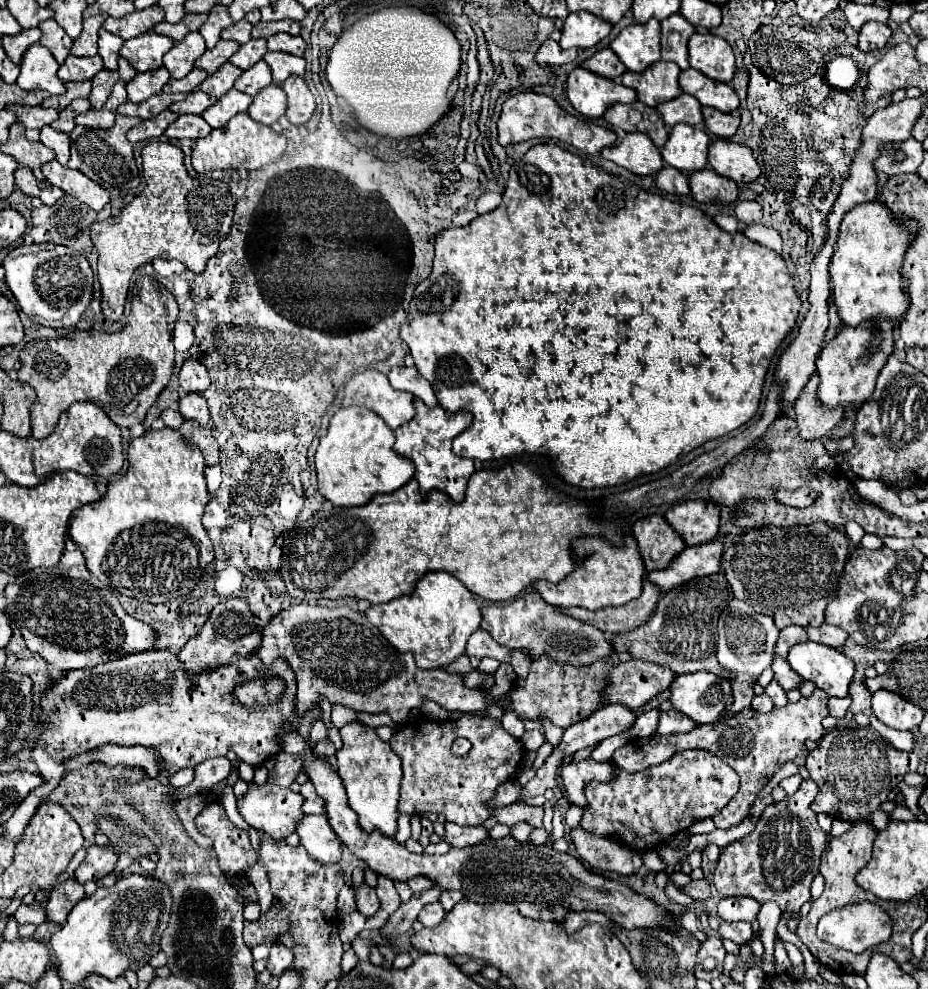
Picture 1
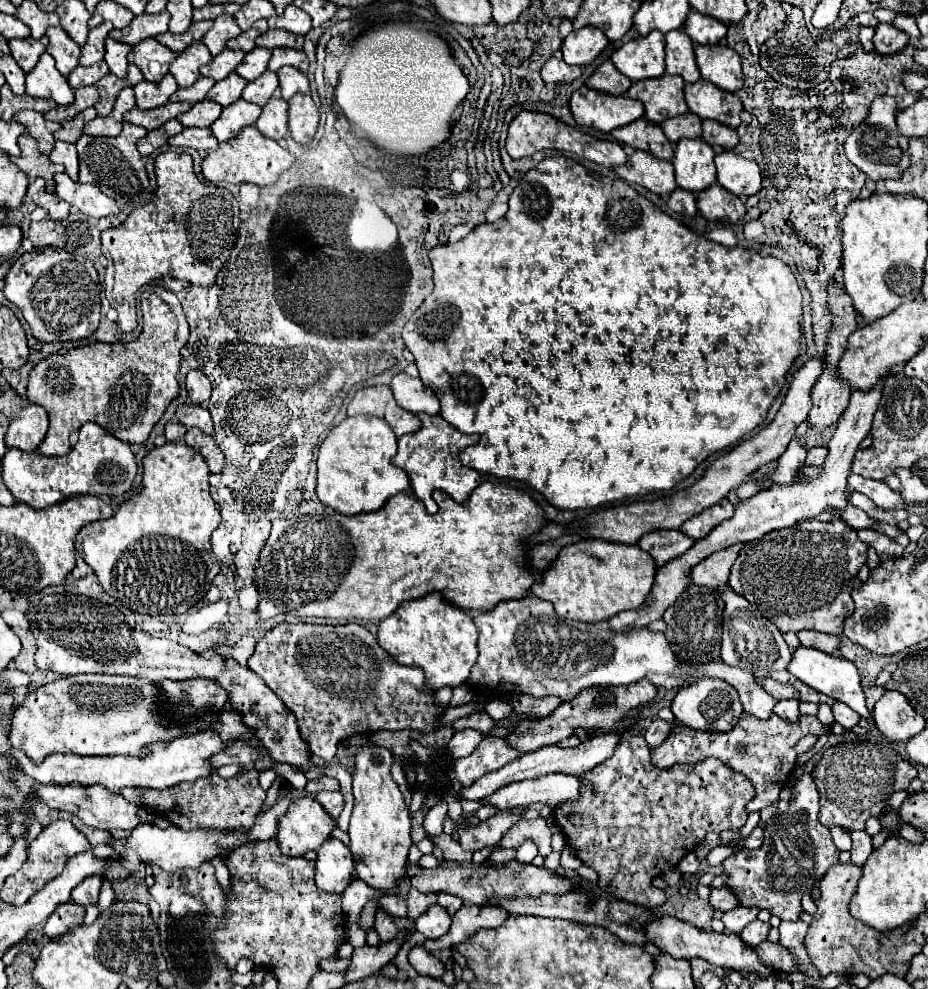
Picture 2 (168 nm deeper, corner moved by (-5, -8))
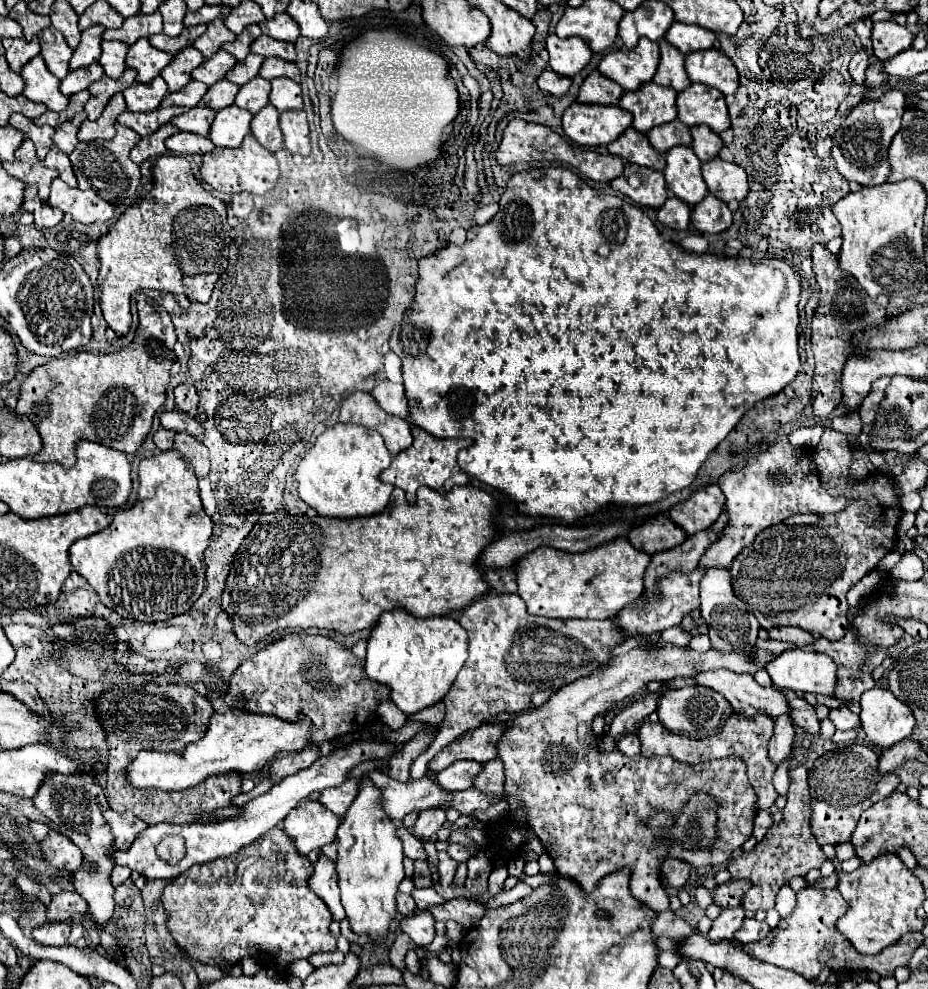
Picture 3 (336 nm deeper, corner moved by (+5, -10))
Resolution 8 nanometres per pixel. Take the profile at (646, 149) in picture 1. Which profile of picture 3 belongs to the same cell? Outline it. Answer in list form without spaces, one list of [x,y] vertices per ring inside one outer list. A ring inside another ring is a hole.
[[[625,165],[623,175],[613,179],[611,187],[643,207],[659,209],[667,199],[667,185],[665,185],[663,173],[645,169],[645,167],[637,167],[637,165]],[[631,177],[637,183],[631,183],[629,181]]]

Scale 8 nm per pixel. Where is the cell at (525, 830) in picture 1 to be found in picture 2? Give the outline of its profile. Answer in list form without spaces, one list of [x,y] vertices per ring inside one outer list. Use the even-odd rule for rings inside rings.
[[[495,849],[491,855],[489,855],[489,861],[491,863],[507,863],[515,857],[515,849]]]

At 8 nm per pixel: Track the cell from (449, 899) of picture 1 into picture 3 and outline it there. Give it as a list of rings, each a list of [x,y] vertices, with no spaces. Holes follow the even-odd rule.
[[[429,887],[429,889],[413,889],[411,895],[413,895],[417,907],[421,907],[421,909],[427,909],[429,905],[435,905],[435,903],[445,903],[445,899],[433,887]]]

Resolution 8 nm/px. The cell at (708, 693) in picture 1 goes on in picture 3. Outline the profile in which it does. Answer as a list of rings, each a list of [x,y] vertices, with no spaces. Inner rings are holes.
[[[681,687],[681,689],[667,689],[659,699],[659,721],[673,733],[685,735],[691,739],[705,739],[711,735],[717,735],[717,731],[723,727],[725,719],[733,713],[729,703],[725,703],[725,697],[717,695],[709,687]]]

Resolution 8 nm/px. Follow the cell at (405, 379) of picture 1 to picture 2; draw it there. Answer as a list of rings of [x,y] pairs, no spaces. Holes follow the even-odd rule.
[[[397,373],[391,381],[391,391],[399,407],[411,413],[439,415],[437,395],[421,383],[419,377],[409,377],[407,373]]]

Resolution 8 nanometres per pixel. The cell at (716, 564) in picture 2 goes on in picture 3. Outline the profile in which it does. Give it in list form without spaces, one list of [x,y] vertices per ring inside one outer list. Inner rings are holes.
[[[779,435],[767,449],[757,451],[741,469],[731,469],[719,477],[719,487],[727,497],[727,525],[721,531],[721,539],[711,545],[701,557],[701,565],[729,567],[741,549],[751,547],[757,533],[769,525],[781,523],[787,517],[801,513],[835,513],[841,511],[847,501],[827,495],[817,479],[817,465],[813,463],[813,451],[795,447],[787,435]]]

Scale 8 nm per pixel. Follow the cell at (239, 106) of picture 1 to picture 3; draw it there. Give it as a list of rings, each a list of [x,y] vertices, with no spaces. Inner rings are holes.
[[[237,105],[225,107],[217,111],[217,117],[211,125],[209,139],[217,147],[239,147],[243,139],[249,135],[249,123],[253,115],[245,109],[239,109]]]

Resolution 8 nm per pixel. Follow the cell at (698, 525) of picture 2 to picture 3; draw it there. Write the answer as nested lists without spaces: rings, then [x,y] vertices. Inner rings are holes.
[[[717,483],[707,487],[699,487],[689,499],[673,505],[669,509],[669,517],[685,529],[687,535],[697,531],[705,531],[711,527],[725,507],[725,495]]]

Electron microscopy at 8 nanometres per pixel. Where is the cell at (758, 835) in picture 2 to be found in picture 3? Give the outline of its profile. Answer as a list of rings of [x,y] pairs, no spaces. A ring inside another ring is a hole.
[[[759,811],[757,817],[755,817],[755,829],[753,829],[753,835],[757,837],[757,841],[763,839],[763,835],[767,833],[767,829],[773,825],[773,815],[771,811]]]

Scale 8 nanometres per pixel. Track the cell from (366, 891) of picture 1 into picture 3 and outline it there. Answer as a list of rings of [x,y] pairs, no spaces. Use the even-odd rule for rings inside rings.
[[[401,933],[401,935],[393,941],[393,945],[391,945],[391,949],[389,949],[389,957],[391,957],[393,967],[397,967],[399,971],[405,971],[405,969],[407,969],[407,967],[405,967],[405,955],[407,955],[409,949],[415,949],[415,947],[417,947],[417,945],[409,939],[409,935]]]

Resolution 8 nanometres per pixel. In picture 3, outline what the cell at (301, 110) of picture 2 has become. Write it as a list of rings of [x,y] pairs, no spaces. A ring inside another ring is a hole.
[[[285,111],[281,113],[281,131],[285,137],[285,149],[307,157],[311,153],[309,123],[305,111]]]

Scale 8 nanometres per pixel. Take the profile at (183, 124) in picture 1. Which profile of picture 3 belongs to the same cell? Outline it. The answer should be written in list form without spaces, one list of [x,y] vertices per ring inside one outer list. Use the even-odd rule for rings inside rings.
[[[175,133],[165,141],[165,145],[167,145],[167,151],[175,155],[193,155],[193,153],[205,155],[215,149],[209,137],[199,137],[195,133]]]

